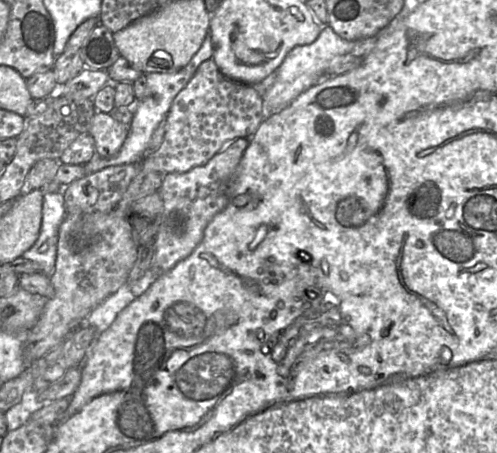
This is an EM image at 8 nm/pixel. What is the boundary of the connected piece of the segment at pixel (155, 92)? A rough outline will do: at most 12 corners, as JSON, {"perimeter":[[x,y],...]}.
{"perimeter":[[210,30],[177,73],[146,74],[147,96],[136,100],[118,154],[97,153],[86,175],[140,162],[177,94],[213,56]]}

